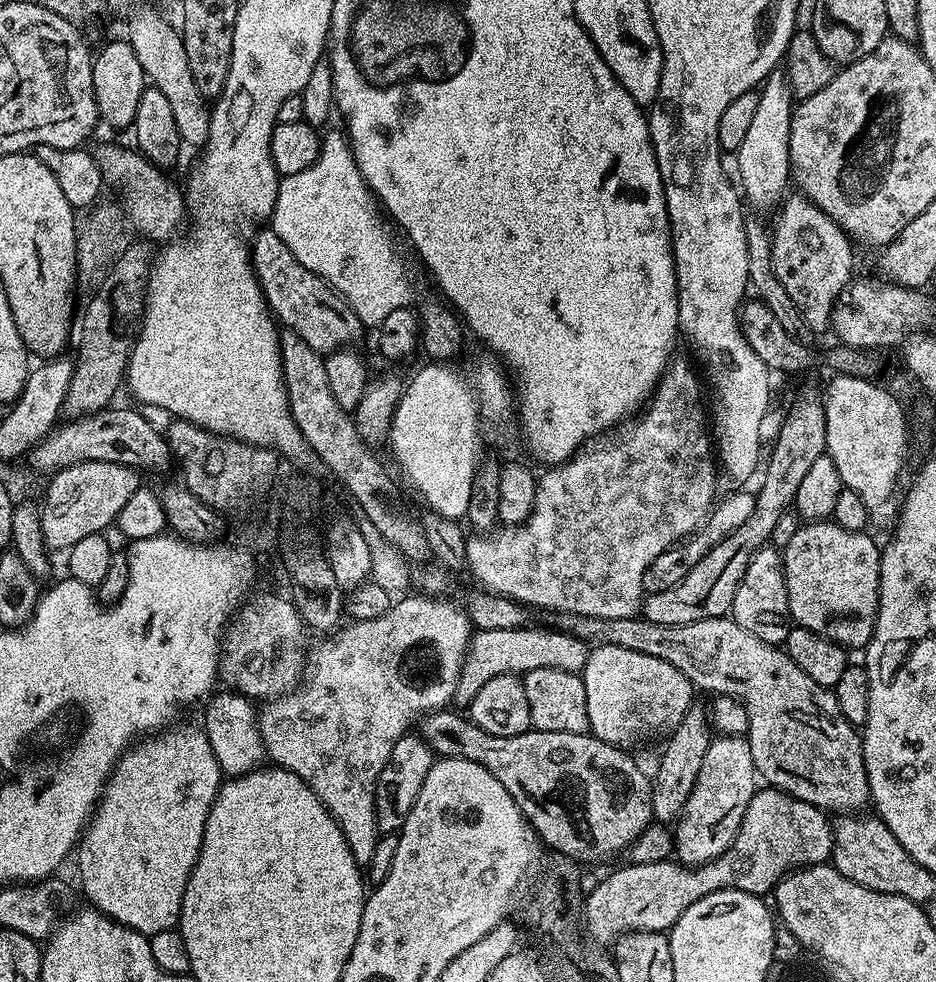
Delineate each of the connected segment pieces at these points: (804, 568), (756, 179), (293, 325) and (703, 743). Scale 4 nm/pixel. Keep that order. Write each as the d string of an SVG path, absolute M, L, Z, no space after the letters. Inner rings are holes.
M831 519L804 522L787 537L788 545L782 548L786 594L790 614L799 627L825 636L845 650L863 649L874 634L876 615L880 605L880 554L881 545L868 537L867 531L851 532Z
M777 70L770 73L763 84L759 85L758 107L754 109L754 118L746 129L746 138L734 154L736 168L740 171L738 188L749 209L757 213L771 213L779 209L789 195L792 163L790 162L790 122L794 97L787 75Z
M271 228L260 229L250 244L252 266L259 278L260 288L272 314L289 331L292 331L308 346L321 354L354 344L364 327L361 320L338 293L313 271L302 266L286 242Z
M692 706L685 714L684 720L667 737L668 745L660 756L660 765L657 766L656 776L654 772L654 779L651 781L652 814L657 821L675 821L680 811L686 806L686 798L690 798L690 790L694 790L694 781L698 779L698 769L702 766L702 754L706 754L709 739L709 713L705 709L703 712L698 706Z

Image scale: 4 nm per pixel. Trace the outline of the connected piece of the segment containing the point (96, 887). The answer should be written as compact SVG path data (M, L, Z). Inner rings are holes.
M199 727L184 728L181 732L165 731L157 735L153 744L137 743L135 747L124 753L111 776L108 777L107 784L104 785L104 795L100 797L100 802L92 814L88 827L78 845L78 856L80 852L80 884L84 887L84 892L88 895L87 900L91 907L116 920L122 926L126 926L135 932L141 932L144 936L151 938L162 930L173 930L177 927L180 911L182 910L182 898L186 894L186 882L198 862L198 854L202 850L202 838L206 830L206 818L212 809L212 803L216 801L216 795L220 792L222 783L222 773L218 758L214 758L214 750L208 741L208 735Z

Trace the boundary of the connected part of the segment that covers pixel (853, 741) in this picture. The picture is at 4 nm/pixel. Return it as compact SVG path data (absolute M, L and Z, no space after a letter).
M569 612L559 613L555 617L555 627L562 632L569 632L572 636L577 636L579 640L591 642L593 645L613 644L614 646L622 646L623 649L636 650L641 654L648 654L653 658L662 658L663 661L670 663L682 672L692 684L693 689L704 692L712 692L716 696L733 696L735 700L740 701L744 706L744 712L748 716L748 730L746 739L750 746L750 754L754 754L754 766L756 767L757 777L765 785L782 790L786 794L790 794L794 798L802 798L802 802L810 802L815 808L822 808L829 814L856 814L861 811L863 804L869 803L868 794L868 775L866 774L866 766L864 765L864 746L862 743L861 733L858 731L857 725L851 724L850 721L842 714L842 710L838 706L838 698L835 691L830 688L818 686L818 682L814 682L814 678L808 677L804 671L798 666L798 662L794 662L788 657L787 651L783 647L775 644L767 644L762 642L762 638L754 638L754 634L749 634L747 630L742 630L742 626L738 626L738 622L734 622L731 615L719 616L718 618L706 618L702 622L690 622L686 626L658 626L654 622L643 618L631 616L630 618L590 618L589 616L579 616L578 614L570 614Z

